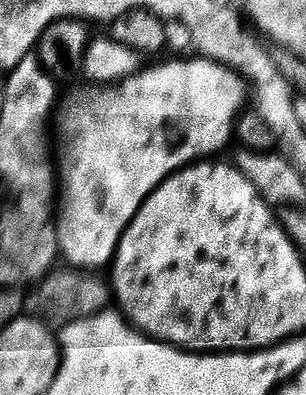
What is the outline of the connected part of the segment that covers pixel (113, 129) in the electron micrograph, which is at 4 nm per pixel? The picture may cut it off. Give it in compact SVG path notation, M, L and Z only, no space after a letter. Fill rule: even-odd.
M199 56L189 57L187 60L172 60L176 62L164 62L161 66L152 66L149 68L141 69L139 74L135 74L134 76L130 76L124 82L117 82L111 86L101 86L99 84L89 85L87 88L89 90L76 90L72 95L69 96L68 99L61 101L58 106L58 113L54 118L54 130L60 133L60 162L58 158L58 233L60 236L60 254L63 257L68 257L67 265L72 268L96 268L92 266L104 266L107 267L111 259L116 256L116 243L122 240L122 236L124 235L124 228L129 226L132 223L133 213L140 208L140 203L144 201L145 198L148 197L149 194L153 194L156 191L157 186L163 184L164 179L172 177L173 173L179 169L181 169L182 164L192 164L197 161L198 156L216 156L216 154L220 150L220 146L224 146L228 142L230 142L230 132L235 131L236 124L238 121L238 115L245 109L244 106L244 90L246 94L246 84L244 80L240 77L240 75L233 72L231 68L228 66L223 66L220 62L212 62L208 58L201 58Z

